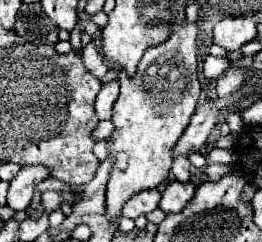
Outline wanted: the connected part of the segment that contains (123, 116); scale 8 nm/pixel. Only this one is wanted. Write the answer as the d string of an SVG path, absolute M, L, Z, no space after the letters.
M182 22L176 26L168 40L150 48L134 76L128 76L126 70L118 72L120 80L120 96L114 104L112 122L116 126L112 134L110 152L126 152L128 154L128 168L124 172L114 170L110 182L106 186L106 216L118 218L122 204L136 192L156 188L166 180L166 174L172 164L172 146L182 136L182 130L188 126L198 96L200 96L200 82L198 82L198 24L196 22Z

